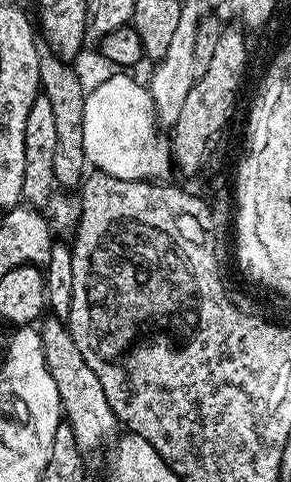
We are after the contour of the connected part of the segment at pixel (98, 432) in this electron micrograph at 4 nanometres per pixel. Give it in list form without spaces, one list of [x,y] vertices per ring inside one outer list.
[[[55,317],[45,318],[39,324],[38,330],[44,346],[46,369],[50,369],[50,377],[54,377],[54,385],[58,385],[62,415],[73,430],[74,440],[84,453],[100,451],[104,446],[107,448],[117,438],[118,420],[110,409],[110,401],[106,401],[106,393],[102,393],[102,385],[98,377],[94,377],[94,369],[90,369],[90,365],[82,361],[82,353],[78,353],[78,345],[74,345],[74,337],[61,320]]]

